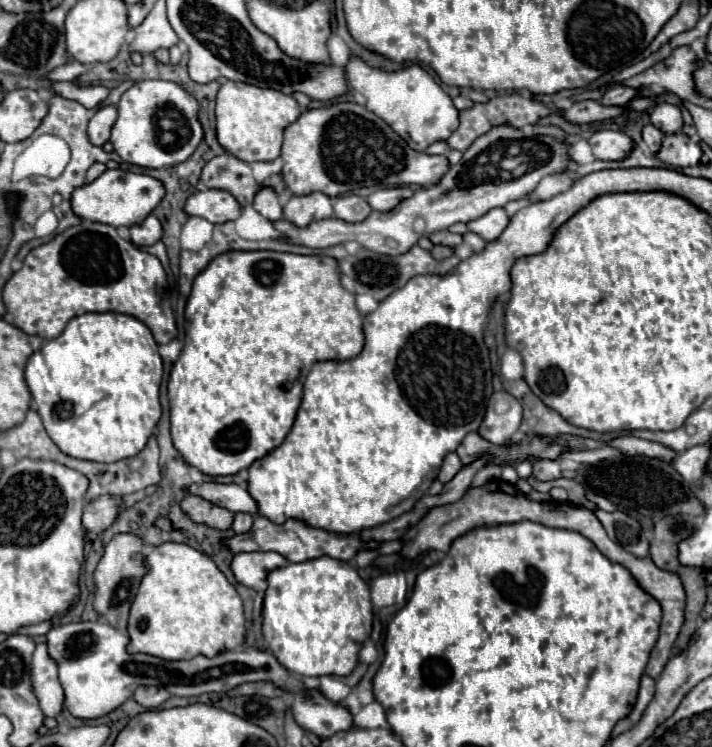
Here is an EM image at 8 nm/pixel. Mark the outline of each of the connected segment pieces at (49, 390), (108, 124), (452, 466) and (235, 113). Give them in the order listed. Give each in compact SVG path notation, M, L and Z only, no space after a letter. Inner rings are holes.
M82 314L72 318L64 332L48 340L26 364L26 384L38 404L42 424L52 442L68 456L92 462L118 462L142 452L162 415L158 390L164 366L150 330L128 314Z
M102 106L96 110L96 114L92 116L90 126L88 126L88 136L90 136L92 144L102 146L110 138L110 130L112 130L116 116L118 116L116 106Z
M456 452L446 454L446 458L444 458L444 462L442 462L442 468L440 468L440 474L438 474L438 480L440 480L442 484L448 482L450 478L454 478L454 474L456 474L460 468L462 468L462 462L460 462L458 454L456 454Z
M226 80L216 98L216 132L218 142L224 150L234 154L244 162L270 162L280 156L282 138L286 126L296 122L300 116L298 102L270 88L258 88L244 82Z

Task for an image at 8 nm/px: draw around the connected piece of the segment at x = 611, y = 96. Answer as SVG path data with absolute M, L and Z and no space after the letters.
M614 86L614 88L608 88L606 90L606 94L602 96L602 100L600 100L600 104L604 104L604 106L610 106L610 104L624 104L624 102L628 102L630 98L634 98L638 94L638 90L636 88L628 88L628 86Z

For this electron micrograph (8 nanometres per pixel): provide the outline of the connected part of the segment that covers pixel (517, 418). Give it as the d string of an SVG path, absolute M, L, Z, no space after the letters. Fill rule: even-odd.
M500 390L490 396L488 410L478 428L478 434L492 444L502 444L518 432L520 422L522 422L520 402L510 392Z

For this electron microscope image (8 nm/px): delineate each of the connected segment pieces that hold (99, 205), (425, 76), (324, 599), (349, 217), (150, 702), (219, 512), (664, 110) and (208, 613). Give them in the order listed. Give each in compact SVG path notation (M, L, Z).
M106 170L102 176L98 176L94 182L84 184L72 192L70 206L74 214L82 220L90 222L100 222L100 224L110 224L110 226L134 226L142 222L162 200L164 188L158 180L144 176L144 174L134 174L134 172L124 172L124 170Z
M350 54L344 74L352 92L366 98L366 108L378 114L398 136L402 136L410 148L422 152L436 140L446 140L458 128L458 110L452 98L434 82L434 78L418 64L406 66L396 72L368 66L362 58Z
M330 556L288 564L268 574L268 590L262 608L262 634L268 650L278 662L300 676L348 676L358 664L360 644L372 632L372 604L368 598L368 586L358 576L356 568L348 562L338 562Z
M340 196L334 202L334 212L336 218L344 222L362 222L368 218L372 208L362 196Z
M140 686L136 692L134 692L134 700L144 706L146 710L152 710L156 706L160 706L162 702L166 702L170 698L170 694L164 690L164 688L158 688L158 686Z
M186 496L180 502L180 508L192 522L206 524L206 526L216 528L216 530L228 530L232 526L232 520L234 520L234 514L230 510L220 508L220 506L208 502L200 496Z
M658 102L650 112L650 122L664 134L676 134L682 130L682 112L674 104Z
M166 542L146 556L146 564L150 572L142 578L130 608L130 654L144 652L162 660L186 660L198 654L214 658L244 644L246 618L242 600L208 556L192 546Z

